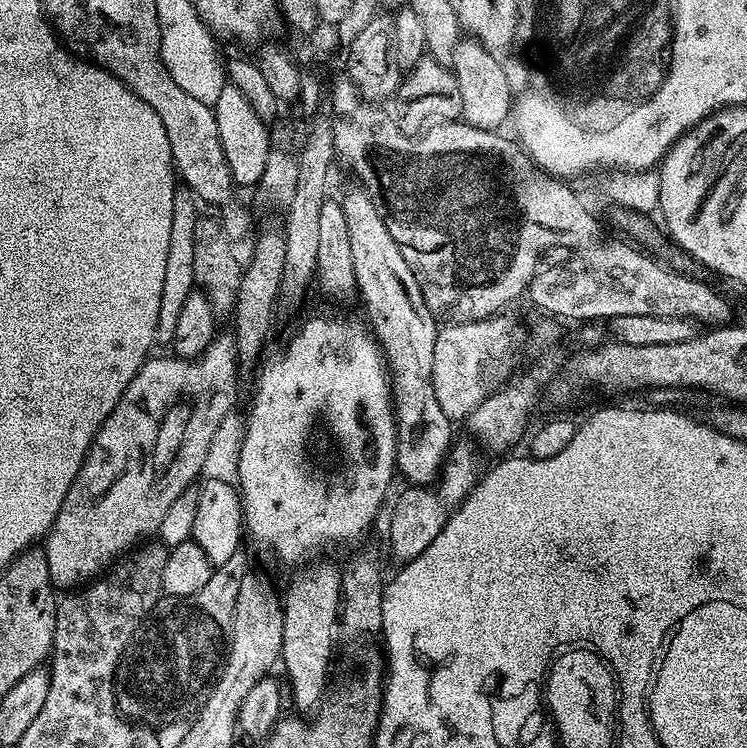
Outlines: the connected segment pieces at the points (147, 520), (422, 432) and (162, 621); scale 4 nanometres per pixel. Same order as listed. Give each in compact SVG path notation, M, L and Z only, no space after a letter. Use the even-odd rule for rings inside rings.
M216 335L200 356L155 356L144 361L130 386L126 386L124 397L118 406L114 406L110 418L102 422L74 482L68 488L62 510L58 510L58 518L54 518L47 534L44 553L50 578L57 589L72 590L87 585L129 550L147 541L151 532L152 535L159 533L162 518L166 510L170 510L174 498L197 483L196 475L208 460L212 439L220 423L227 418L228 411L236 404L238 357L235 335Z
M355 186L342 196L346 226L350 230L350 254L354 254L354 278L359 299L364 299L368 310L368 318L372 322L374 335L379 340L387 367L390 369L392 399L396 409L396 467L401 477L408 479L412 486L428 486L439 477L444 461L448 458L448 450L454 443L452 436L453 421L442 414L442 406L438 406L438 398L434 398L434 342L438 331L438 321L426 306L422 290L412 273L412 267L402 258L402 250L394 238L390 238L390 230L372 200L372 195L363 187Z
M238 551L226 562L222 562L222 566L213 568L210 582L206 582L206 586L202 586L202 590L195 594L161 595L159 602L137 626L116 668L116 707L125 720L156 730L163 725L179 724L195 717L206 698L210 698L210 690L216 685L220 671L224 668L224 660L228 657L232 611L238 602L238 590L242 590L242 578L250 572L246 552Z

